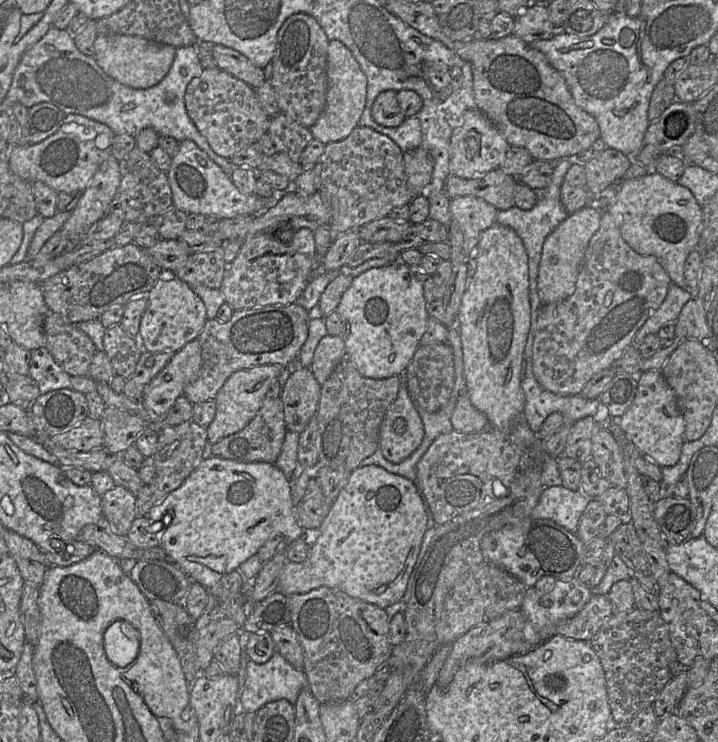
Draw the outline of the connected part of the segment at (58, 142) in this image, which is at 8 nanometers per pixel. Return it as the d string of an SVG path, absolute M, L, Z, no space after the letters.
M66 114L59 129L45 140L29 145L13 145L9 155L11 171L29 183L44 182L56 192L83 192L112 148L99 149L97 135L104 133L113 144L115 133L104 123L79 114Z

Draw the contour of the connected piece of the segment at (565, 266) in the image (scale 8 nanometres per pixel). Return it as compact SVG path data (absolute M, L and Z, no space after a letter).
M585 206L568 215L547 236L542 248L537 278L537 291L541 305L562 301L574 293L585 250L591 237L600 226L601 216L601 210Z

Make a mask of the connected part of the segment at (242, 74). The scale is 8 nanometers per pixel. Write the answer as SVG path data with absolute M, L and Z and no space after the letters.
M213 44L212 57L218 68L243 80L254 89L266 80L262 68L254 65L246 56L232 48Z

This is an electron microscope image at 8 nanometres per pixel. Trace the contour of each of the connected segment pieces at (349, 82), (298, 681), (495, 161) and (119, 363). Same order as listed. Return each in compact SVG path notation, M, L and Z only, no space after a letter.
M330 40L327 48L326 104L317 121L309 128L312 136L328 144L346 138L358 126L366 102L367 79L352 52L339 40Z
M276 651L272 657L263 664L257 664L251 660L246 666L246 680L240 701L237 701L235 715L244 712L256 713L258 709L268 702L285 699L294 705L299 693L308 688L308 681L303 670L294 668Z
M471 109L463 114L461 123L453 130L450 143L450 175L470 179L477 175L486 174L499 169L505 160L510 145L479 109Z
M115 324L105 330L103 351L110 359L115 374L127 380L136 369L143 341L141 337L128 335L120 324Z

